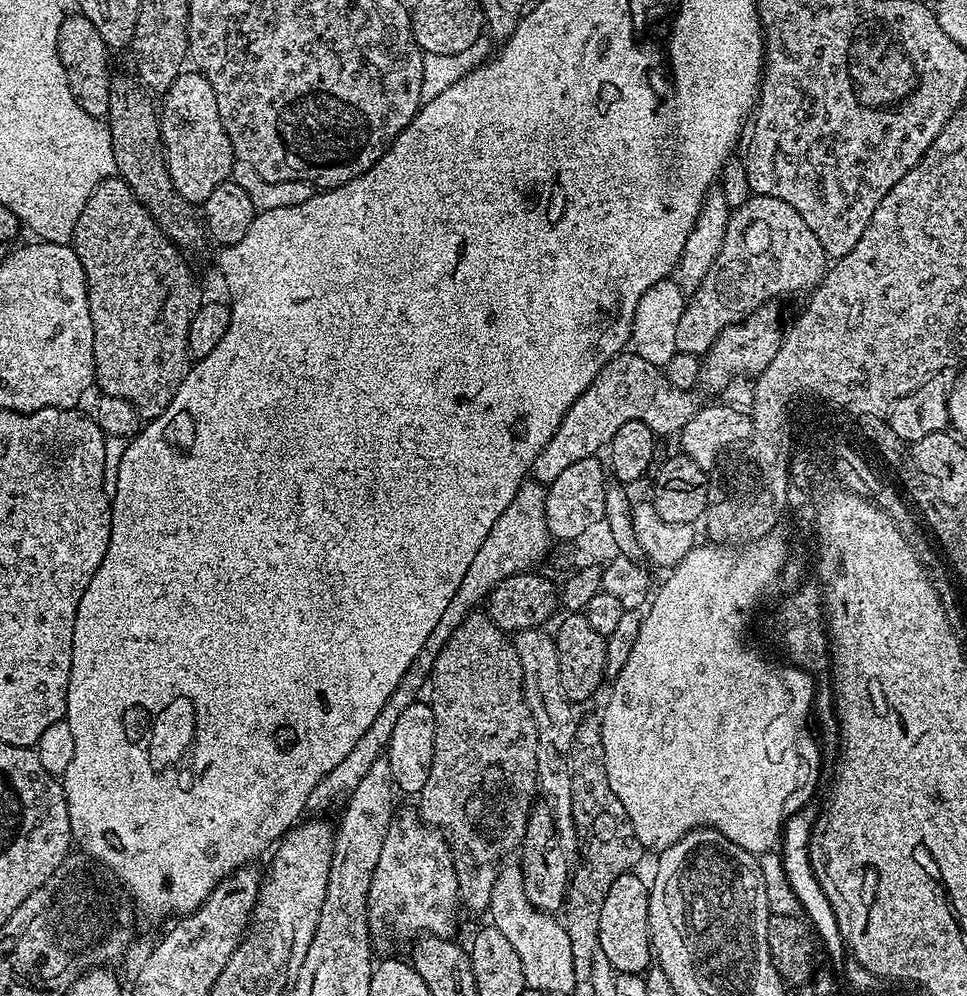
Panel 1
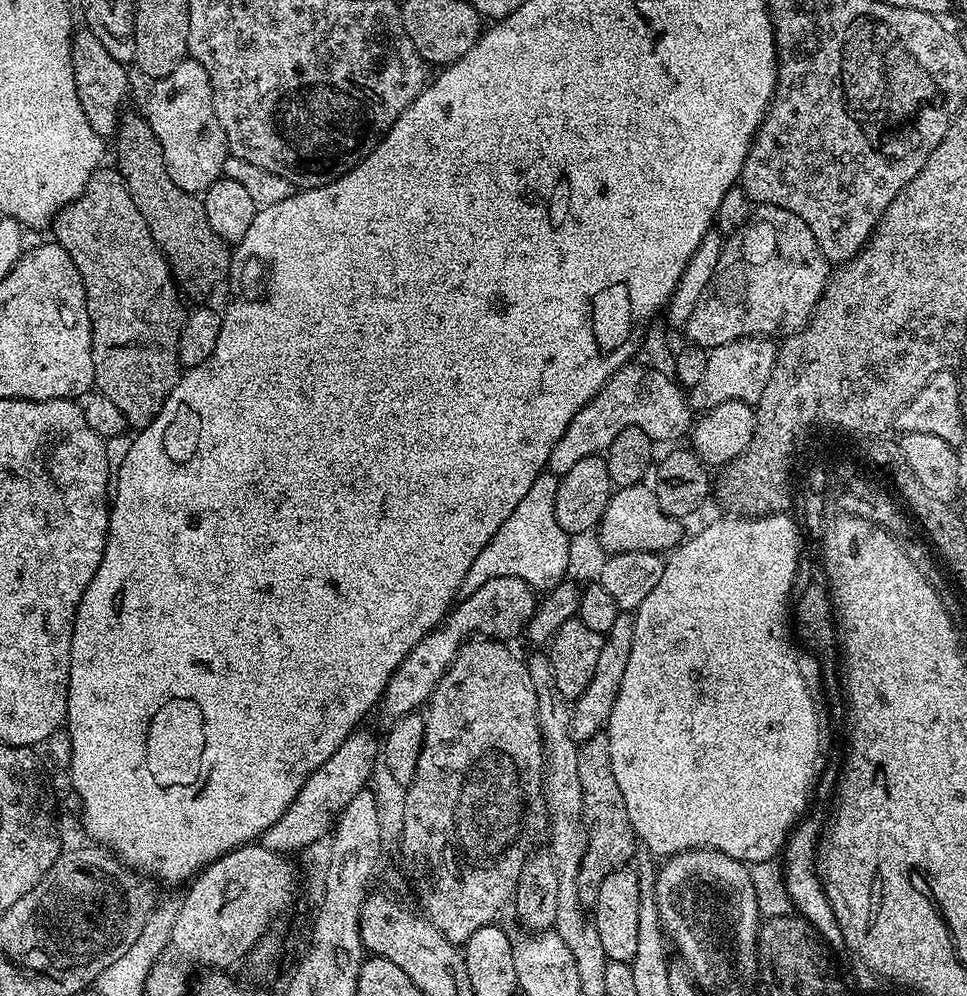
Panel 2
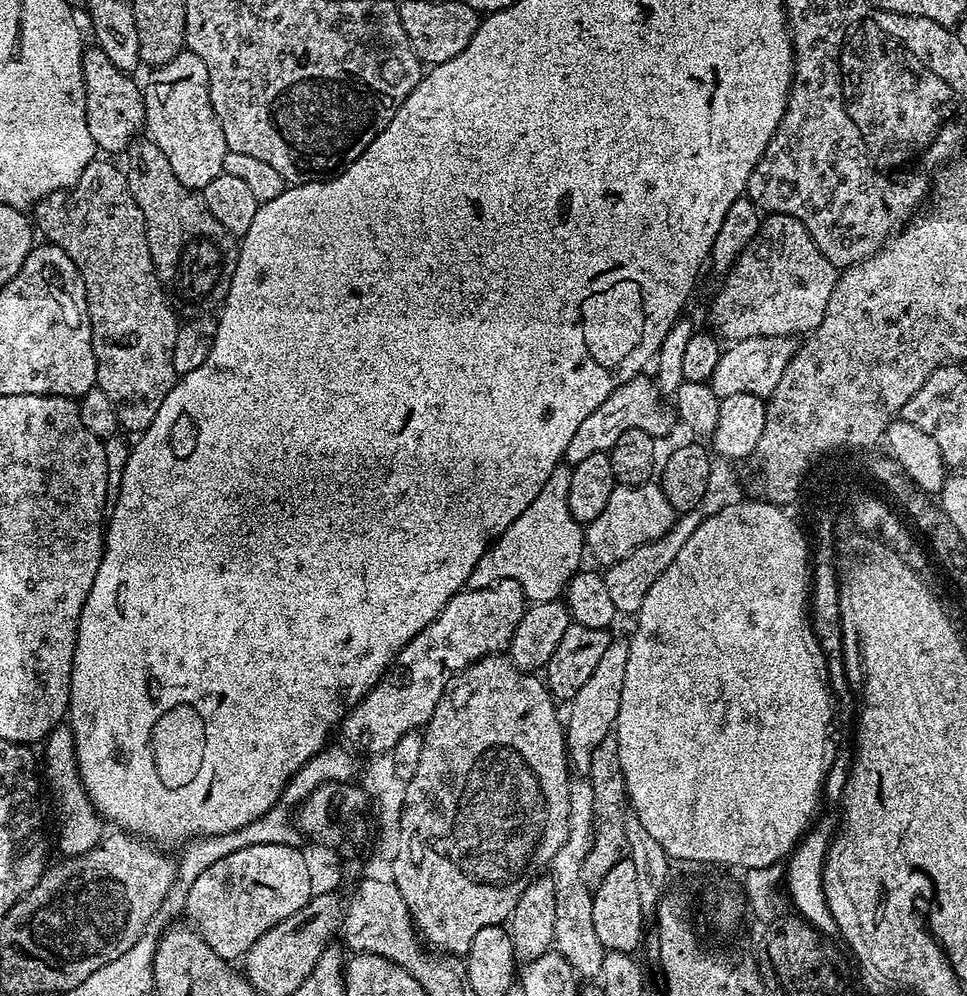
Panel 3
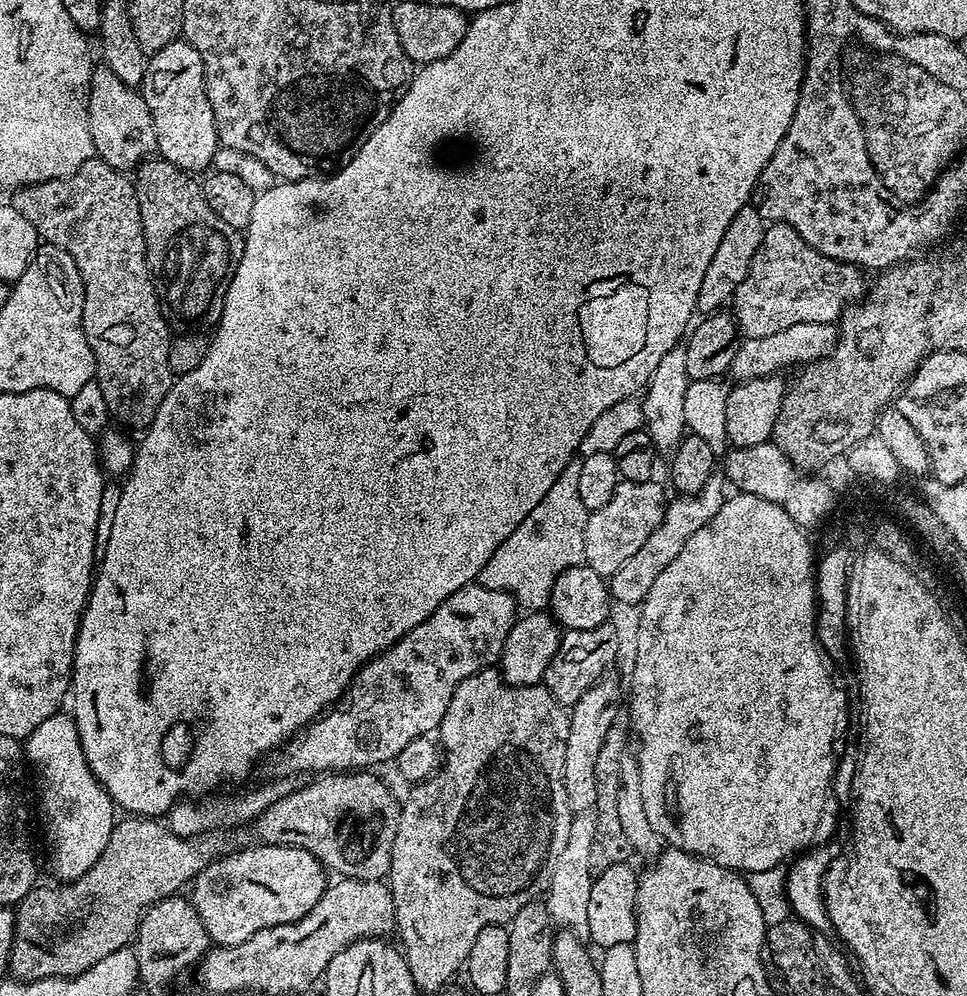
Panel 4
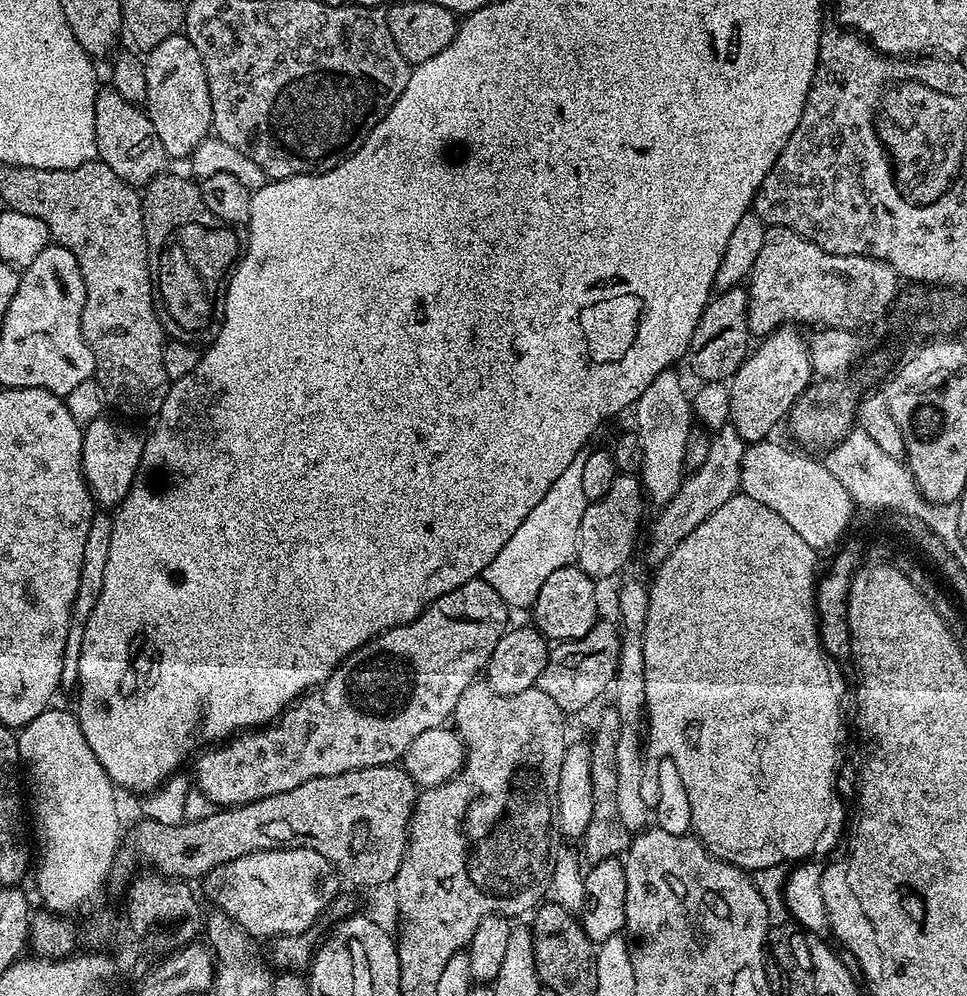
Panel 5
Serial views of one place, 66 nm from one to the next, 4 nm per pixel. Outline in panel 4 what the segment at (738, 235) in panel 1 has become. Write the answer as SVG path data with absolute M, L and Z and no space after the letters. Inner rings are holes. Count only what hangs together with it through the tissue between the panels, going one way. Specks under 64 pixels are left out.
M771 223L762 247L732 295L730 304L737 331L745 339L770 337L803 322L835 323L849 302L859 301L866 290L863 271L855 264L826 258L788 224Z

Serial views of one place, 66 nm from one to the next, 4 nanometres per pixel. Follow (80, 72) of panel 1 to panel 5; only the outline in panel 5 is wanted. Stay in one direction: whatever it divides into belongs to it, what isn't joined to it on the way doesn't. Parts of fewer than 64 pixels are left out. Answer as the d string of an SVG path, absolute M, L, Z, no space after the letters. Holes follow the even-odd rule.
M104 86L96 93L94 102L94 134L96 135L96 155L118 178L133 186L147 186L156 176L165 171L170 157L164 153L162 142L158 139L158 130L154 130L154 122L150 122L147 111L141 105L126 102L122 94L115 92L111 86Z

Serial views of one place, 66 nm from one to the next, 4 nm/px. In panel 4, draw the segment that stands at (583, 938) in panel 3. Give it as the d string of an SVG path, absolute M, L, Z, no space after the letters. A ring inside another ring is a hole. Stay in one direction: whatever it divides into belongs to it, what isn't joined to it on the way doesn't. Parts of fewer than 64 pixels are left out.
M595 811L577 812L573 815L570 822L570 838L566 838L566 847L562 854L558 854L558 862L554 862L554 870L550 874L546 889L546 903L553 925L581 938L587 937L588 934L586 913L590 907L590 886L594 879L590 866L590 846L594 846L595 829Z

